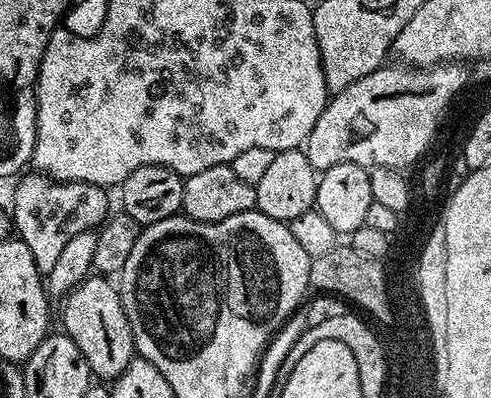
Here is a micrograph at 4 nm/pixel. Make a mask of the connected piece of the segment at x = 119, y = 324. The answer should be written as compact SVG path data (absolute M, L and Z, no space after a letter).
M88 276L85 281L74 286L71 293L62 299L63 326L62 333L68 334L81 348L85 364L89 364L92 375L99 380L114 380L125 372L125 368L136 357L133 332L125 316L123 302L114 281L103 276Z

